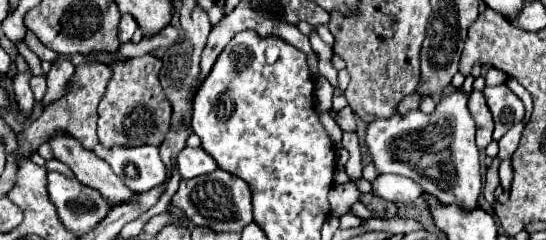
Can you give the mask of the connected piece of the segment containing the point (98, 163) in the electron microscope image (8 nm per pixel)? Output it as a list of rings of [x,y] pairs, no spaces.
[[[56,135],[56,139],[48,139],[48,143],[52,147],[54,157],[66,163],[76,175],[76,179],[80,179],[88,187],[98,189],[112,203],[118,205],[134,195],[114,175],[112,167],[104,159],[96,157],[94,151],[80,147],[80,143],[76,143],[76,139],[72,139],[70,135]]]

